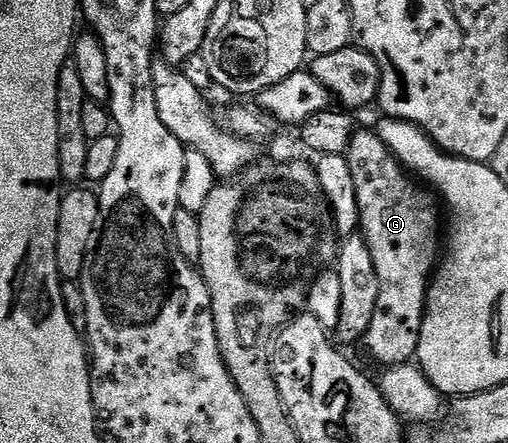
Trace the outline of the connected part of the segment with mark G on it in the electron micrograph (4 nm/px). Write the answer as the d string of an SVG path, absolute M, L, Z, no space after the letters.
M356 129L345 157L349 172L353 172L353 188L357 188L359 230L373 256L373 268L377 268L379 281L377 312L373 312L373 324L369 324L365 335L367 350L373 361L380 362L380 367L405 366L419 353L423 309L427 306L427 287L431 285L441 258L441 206L436 195L426 185L416 181L403 163L396 160L393 152L389 152L374 129Z

